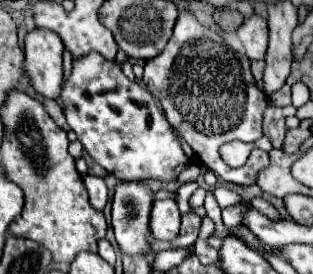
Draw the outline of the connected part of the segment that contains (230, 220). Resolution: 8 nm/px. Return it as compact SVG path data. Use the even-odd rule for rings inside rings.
M228 207L228 209L222 211L222 221L224 221L226 227L236 227L236 225L242 223L242 215L240 215L240 211L236 207L234 209Z

